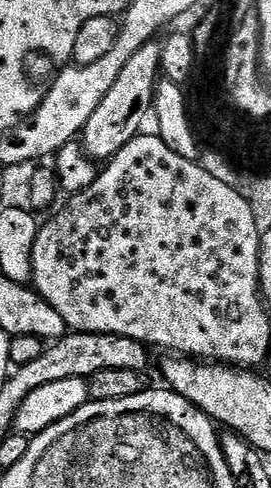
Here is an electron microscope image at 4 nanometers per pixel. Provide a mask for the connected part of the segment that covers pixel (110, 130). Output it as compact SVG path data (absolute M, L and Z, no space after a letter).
M152 41L141 47L121 70L115 84L109 89L99 107L91 115L81 132L84 152L97 161L107 161L120 151L129 140L140 132L146 113L150 112L155 94L155 84L161 73L161 49L158 42Z

